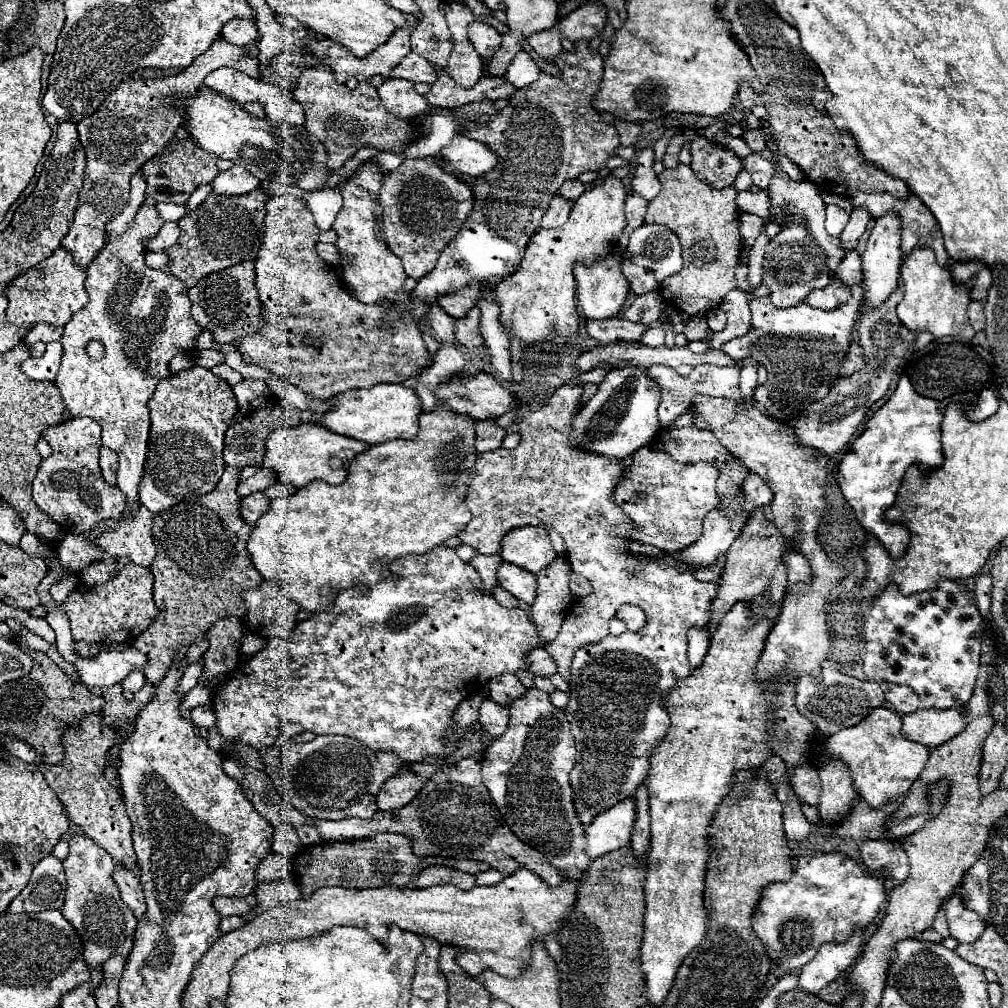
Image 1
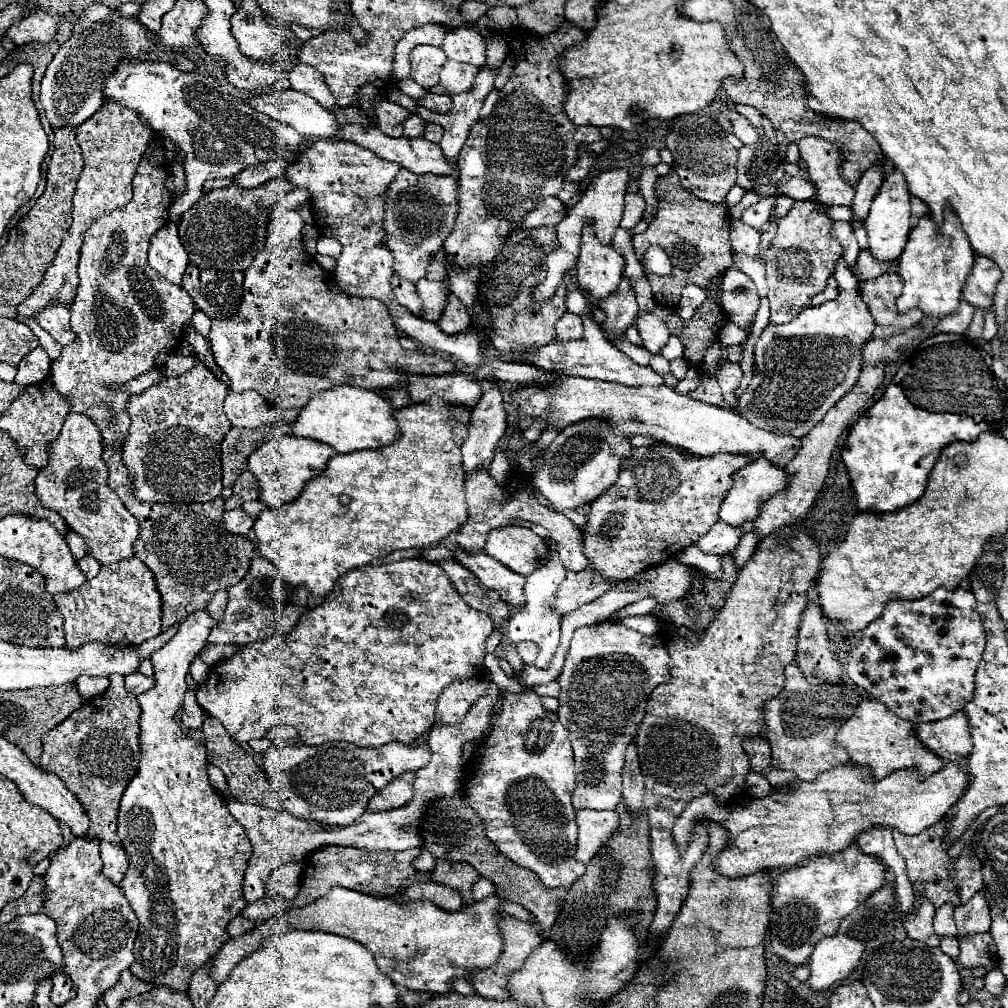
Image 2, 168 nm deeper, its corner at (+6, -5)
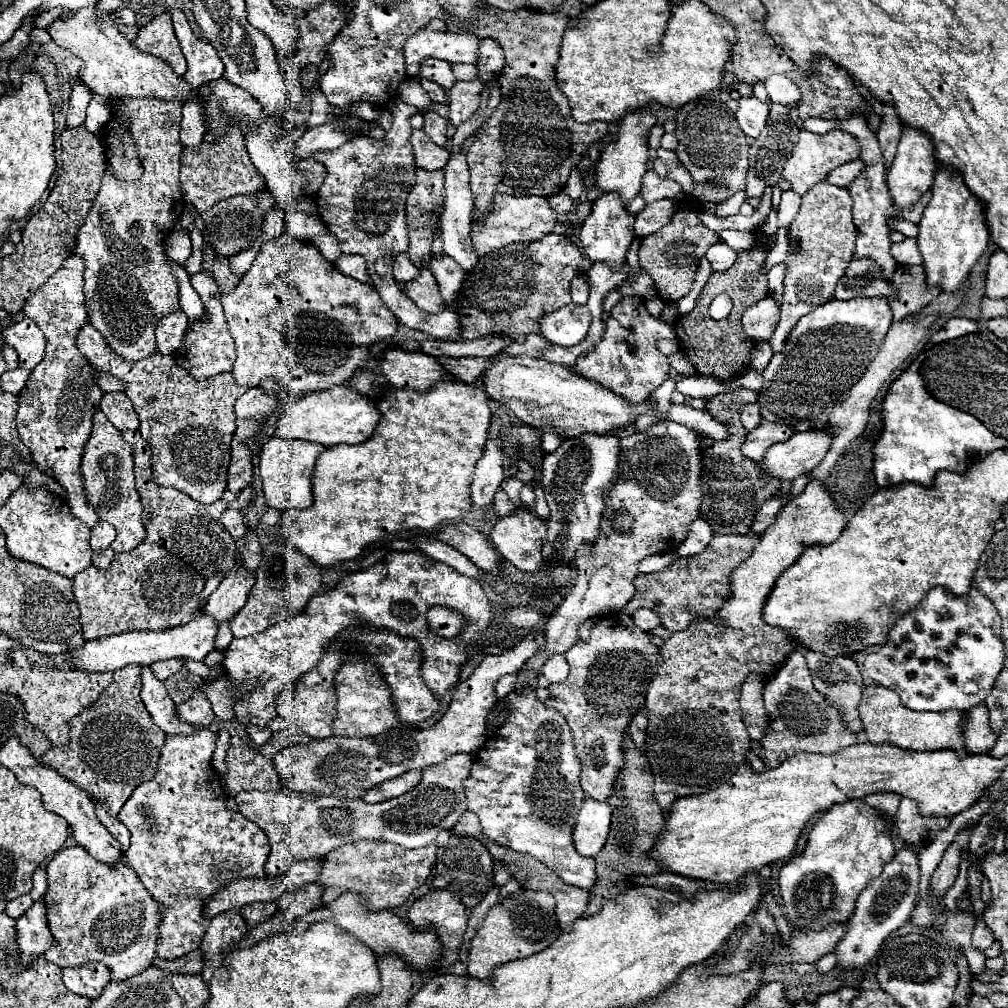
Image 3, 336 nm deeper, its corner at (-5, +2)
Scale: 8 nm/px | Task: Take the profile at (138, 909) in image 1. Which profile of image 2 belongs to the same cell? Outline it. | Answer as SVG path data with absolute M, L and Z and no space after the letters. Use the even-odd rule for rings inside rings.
M101 841L101 859L103 859L103 873L113 881L121 883L125 871L127 871L127 857L121 845L113 845L107 841Z

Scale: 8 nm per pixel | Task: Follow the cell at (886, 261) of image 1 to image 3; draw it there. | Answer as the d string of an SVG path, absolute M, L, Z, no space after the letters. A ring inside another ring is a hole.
M904 128L894 164L888 172L888 188L890 188L894 206L898 210L908 210L910 204L916 204L918 198L922 198L922 194L932 186L936 170L938 170L938 164L934 160L934 148L930 144L930 138L914 128Z

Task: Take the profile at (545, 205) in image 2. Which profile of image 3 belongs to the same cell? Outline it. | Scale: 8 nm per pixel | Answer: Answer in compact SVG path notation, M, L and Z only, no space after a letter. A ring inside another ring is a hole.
M496 196L494 206L490 216L478 218L472 224L472 242L474 248L480 256L484 256L490 250L502 248L510 242L532 242L542 238L544 234L552 232L554 226L558 224L558 212L550 206L546 196L524 196L524 198L514 198L514 196Z

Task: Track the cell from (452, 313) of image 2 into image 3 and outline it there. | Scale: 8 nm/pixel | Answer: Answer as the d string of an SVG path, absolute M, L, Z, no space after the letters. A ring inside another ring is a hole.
M450 256L432 258L428 268L432 270L432 274L440 286L440 294L444 296L448 308L456 310L458 294L460 294L462 282L464 282L464 272L458 268L458 264L454 264L454 260L450 260Z

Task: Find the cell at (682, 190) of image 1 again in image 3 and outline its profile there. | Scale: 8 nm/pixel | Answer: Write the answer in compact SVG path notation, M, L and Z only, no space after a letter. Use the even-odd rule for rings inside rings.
M684 198L684 200L680 200L678 210L674 212L674 216L670 218L670 222L666 226L662 226L658 232L642 238L640 252L638 252L640 254L640 266L654 280L658 294L668 302L676 302L690 292L698 264L704 258L706 250L712 244L722 240L714 230L706 228L700 222L700 218L698 218L700 210L702 210L702 206L696 198L690 198L690 200Z

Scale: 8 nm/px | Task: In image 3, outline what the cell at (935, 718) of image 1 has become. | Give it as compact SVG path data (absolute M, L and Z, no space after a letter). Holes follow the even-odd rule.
M978 704L978 708L970 708L970 712L964 712L962 736L966 740L968 754L986 754L994 746L996 738L988 726L988 712L984 704Z

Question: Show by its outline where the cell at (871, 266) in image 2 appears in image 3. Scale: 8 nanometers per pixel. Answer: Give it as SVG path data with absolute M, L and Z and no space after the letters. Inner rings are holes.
M904 238L902 242L894 242L890 246L890 254L898 264L922 264L922 256L918 256L916 238Z

